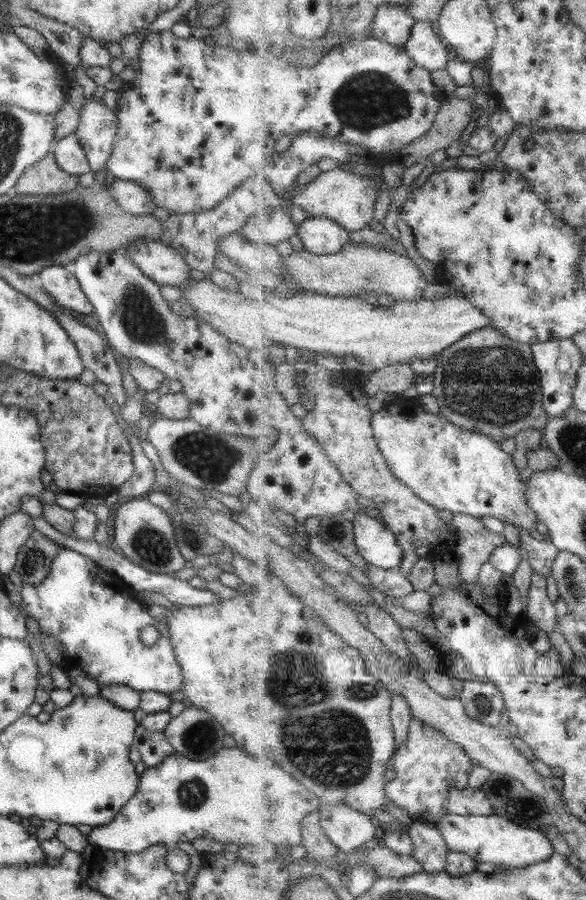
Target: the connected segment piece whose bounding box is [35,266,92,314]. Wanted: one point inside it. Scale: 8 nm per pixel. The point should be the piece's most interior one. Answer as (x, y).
(58, 281)

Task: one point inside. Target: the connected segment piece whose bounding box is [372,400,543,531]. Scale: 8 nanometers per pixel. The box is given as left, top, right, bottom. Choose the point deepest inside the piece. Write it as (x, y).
(454, 469)

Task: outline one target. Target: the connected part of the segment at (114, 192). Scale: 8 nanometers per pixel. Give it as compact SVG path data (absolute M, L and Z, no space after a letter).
M112 178L106 183L106 189L116 203L132 215L149 215L156 207L151 195L148 195L148 190L141 188L136 182Z

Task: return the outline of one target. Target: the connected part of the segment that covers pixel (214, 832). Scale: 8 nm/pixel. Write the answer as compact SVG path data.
M227 745L199 762L173 752L157 766L145 767L138 777L135 794L123 803L111 822L92 827L86 834L91 850L98 847L139 853L148 846L170 847L191 843L195 838L211 838L234 847L273 843L295 857L304 841L302 820L321 807L319 797L289 776L278 762L253 758Z

